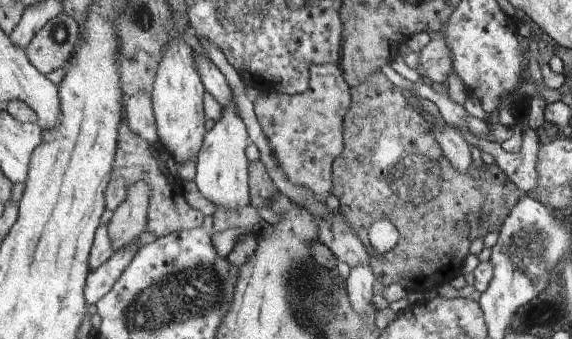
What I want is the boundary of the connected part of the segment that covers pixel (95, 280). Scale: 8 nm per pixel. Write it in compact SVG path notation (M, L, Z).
M147 227L146 231L133 244L119 249L104 265L91 270L87 279L87 288L85 289L87 303L96 304L97 301L100 301L112 290L115 281L122 277L124 270L131 264L134 256L154 239L156 239L156 235Z

